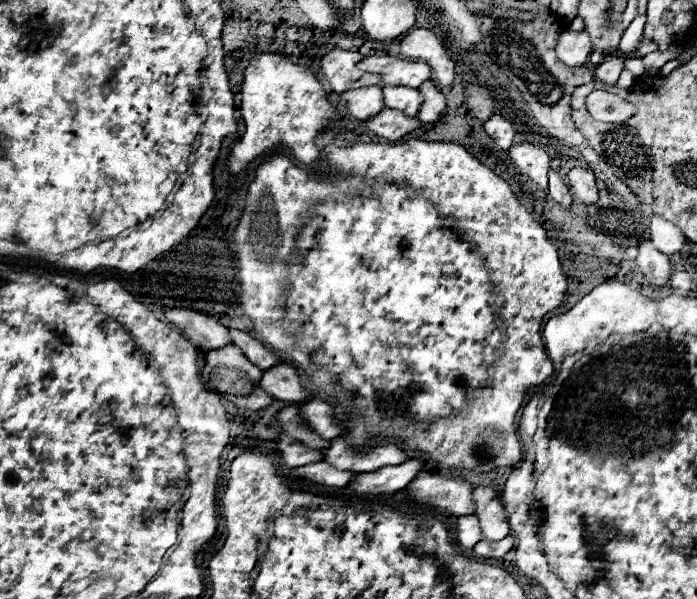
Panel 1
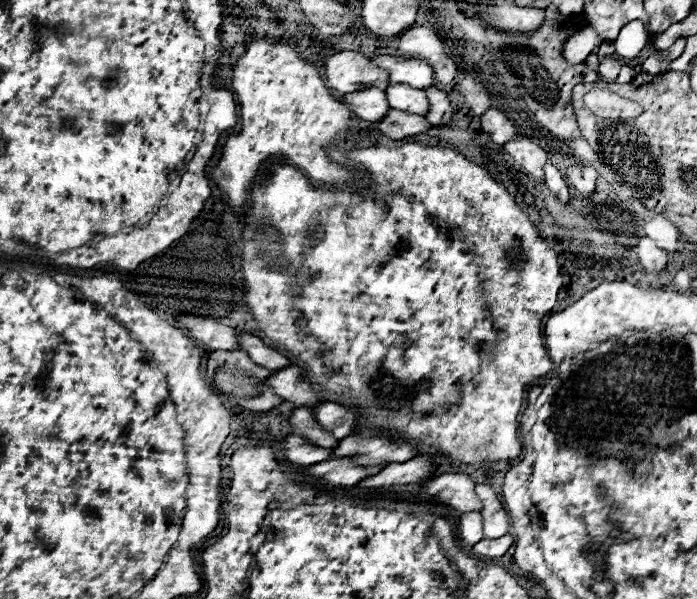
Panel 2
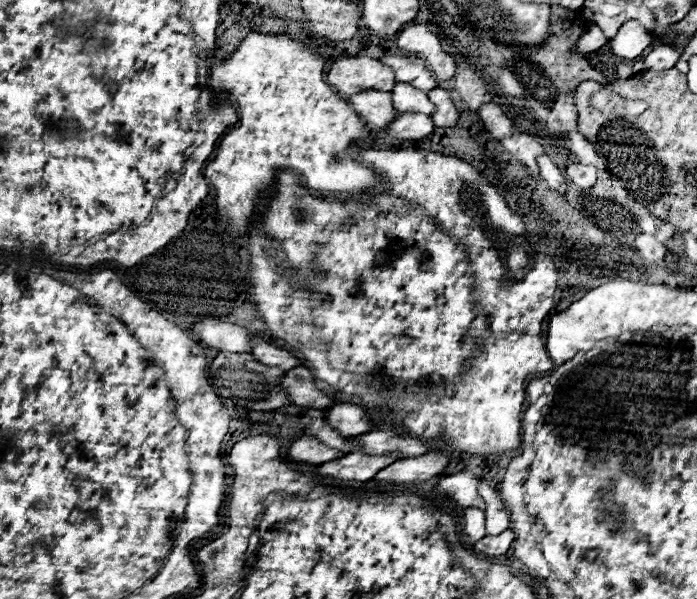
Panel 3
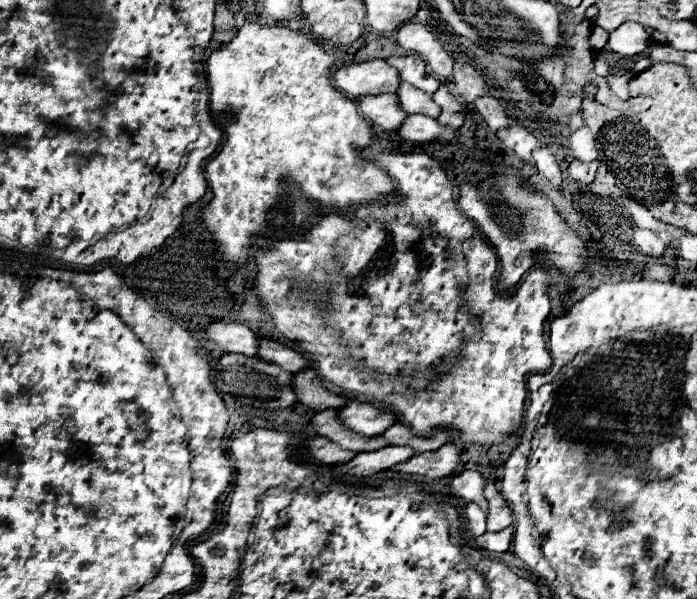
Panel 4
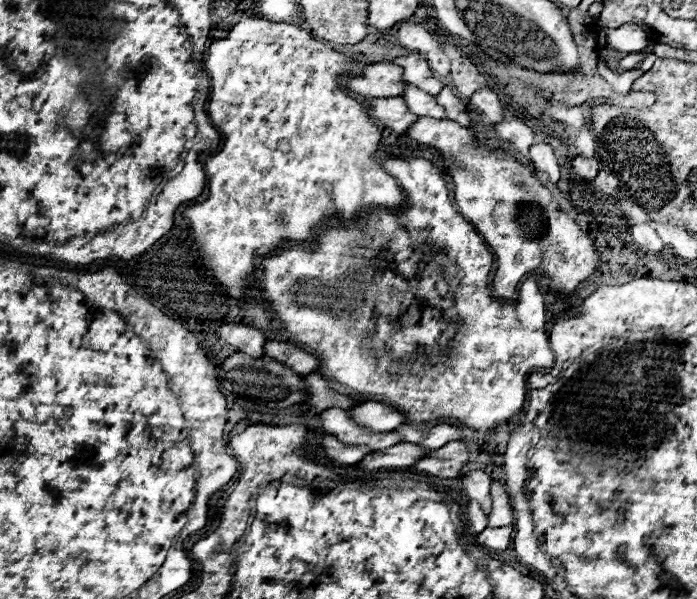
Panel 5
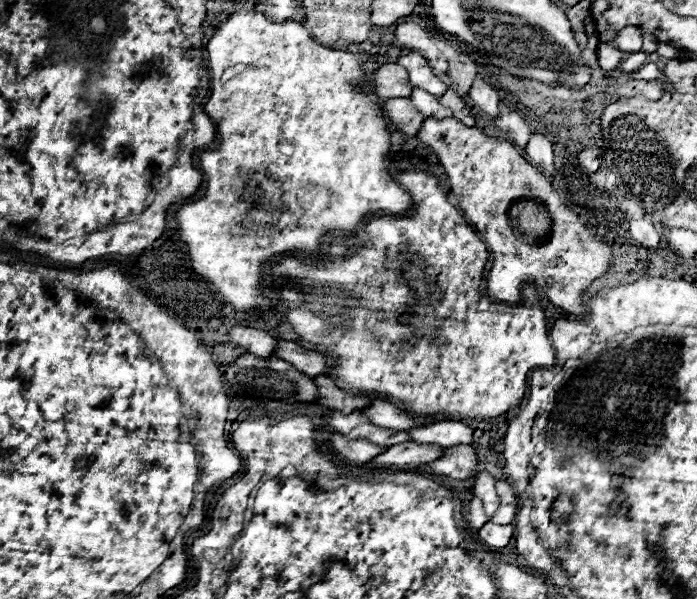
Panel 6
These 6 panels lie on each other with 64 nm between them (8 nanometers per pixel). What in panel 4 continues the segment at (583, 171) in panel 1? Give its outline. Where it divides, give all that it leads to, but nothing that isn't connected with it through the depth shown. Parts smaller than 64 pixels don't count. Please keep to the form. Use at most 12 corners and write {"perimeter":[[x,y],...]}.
{"perimeter":[[574,160],[570,178],[588,186],[594,182],[598,162]]}

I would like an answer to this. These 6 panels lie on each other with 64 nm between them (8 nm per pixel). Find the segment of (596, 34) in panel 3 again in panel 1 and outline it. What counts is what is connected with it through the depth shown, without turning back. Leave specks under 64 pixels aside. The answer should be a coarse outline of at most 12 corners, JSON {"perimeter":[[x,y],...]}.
{"perimeter":[[585,30],[560,32],[556,54],[582,66],[592,52]]}

